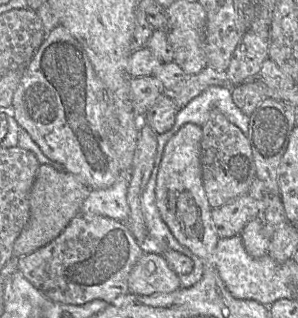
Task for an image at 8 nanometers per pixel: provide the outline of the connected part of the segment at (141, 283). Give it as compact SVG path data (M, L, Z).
M146 248L128 277L129 293L153 295L170 293L181 287L180 277L167 264L163 254Z

